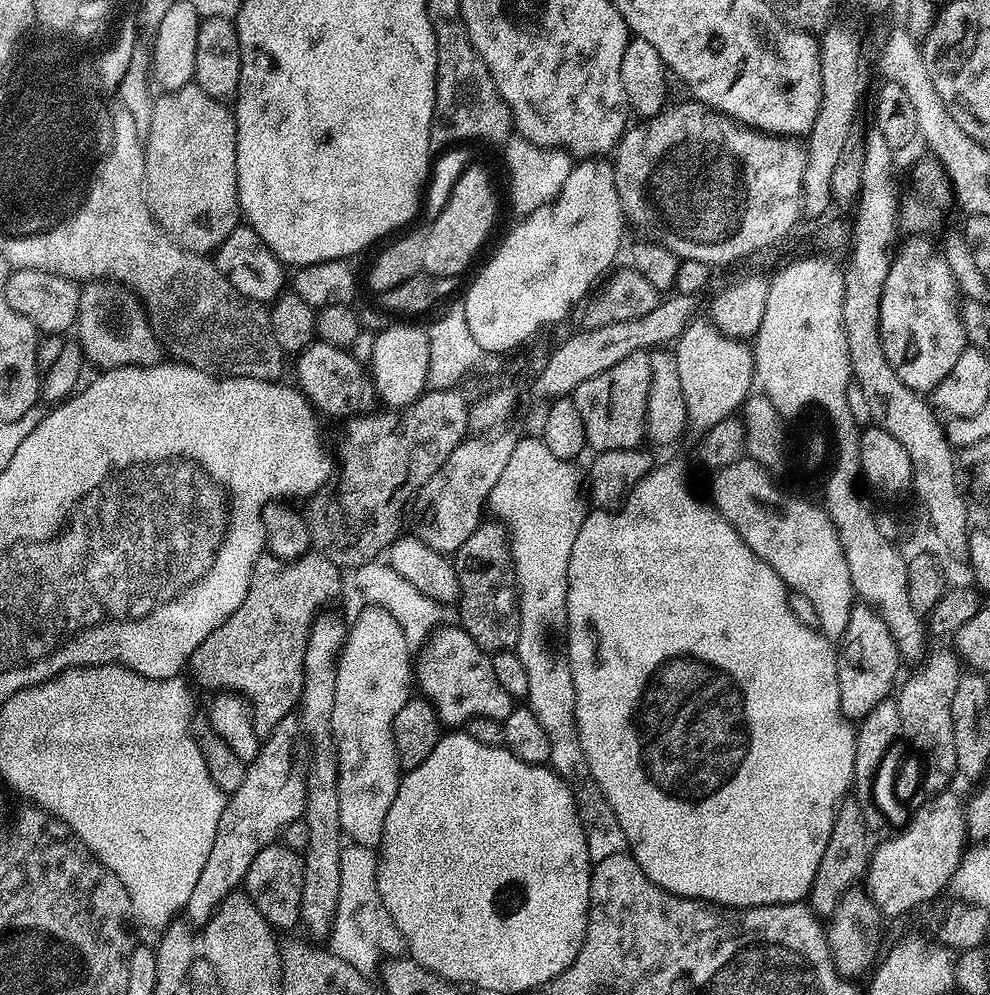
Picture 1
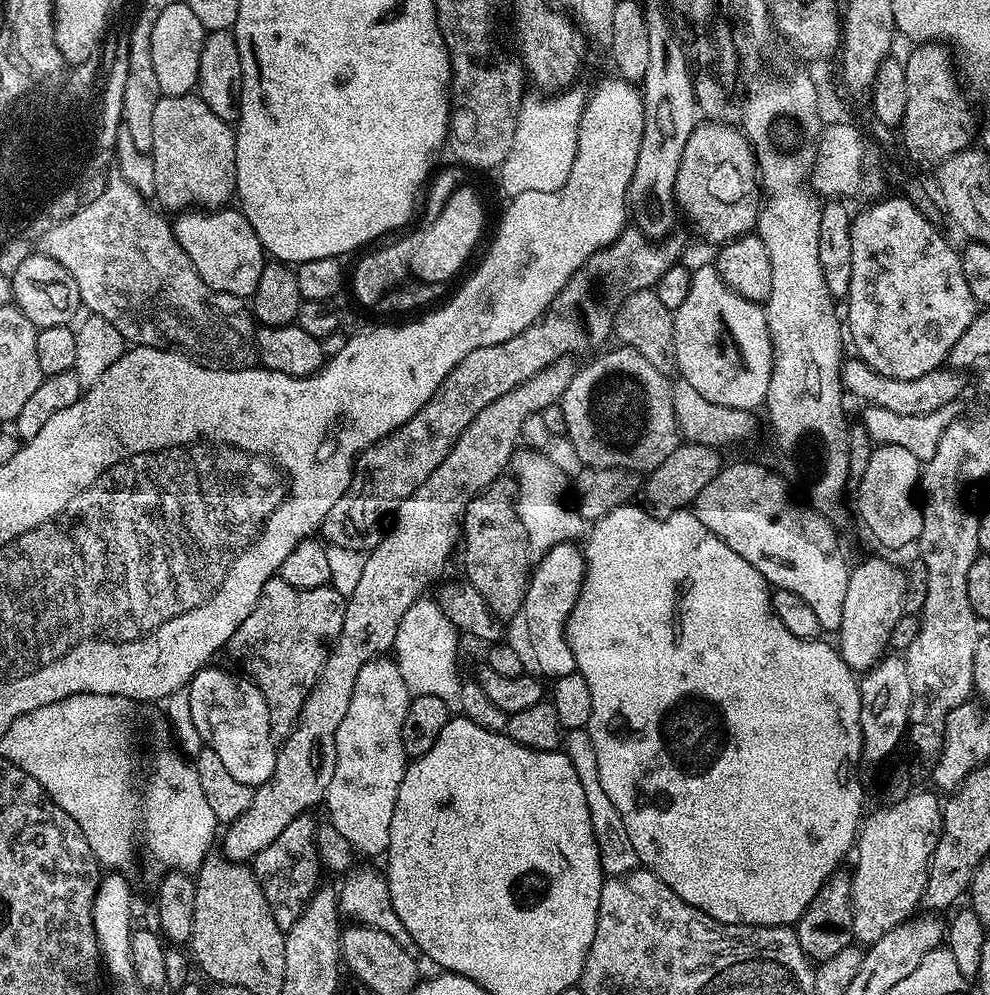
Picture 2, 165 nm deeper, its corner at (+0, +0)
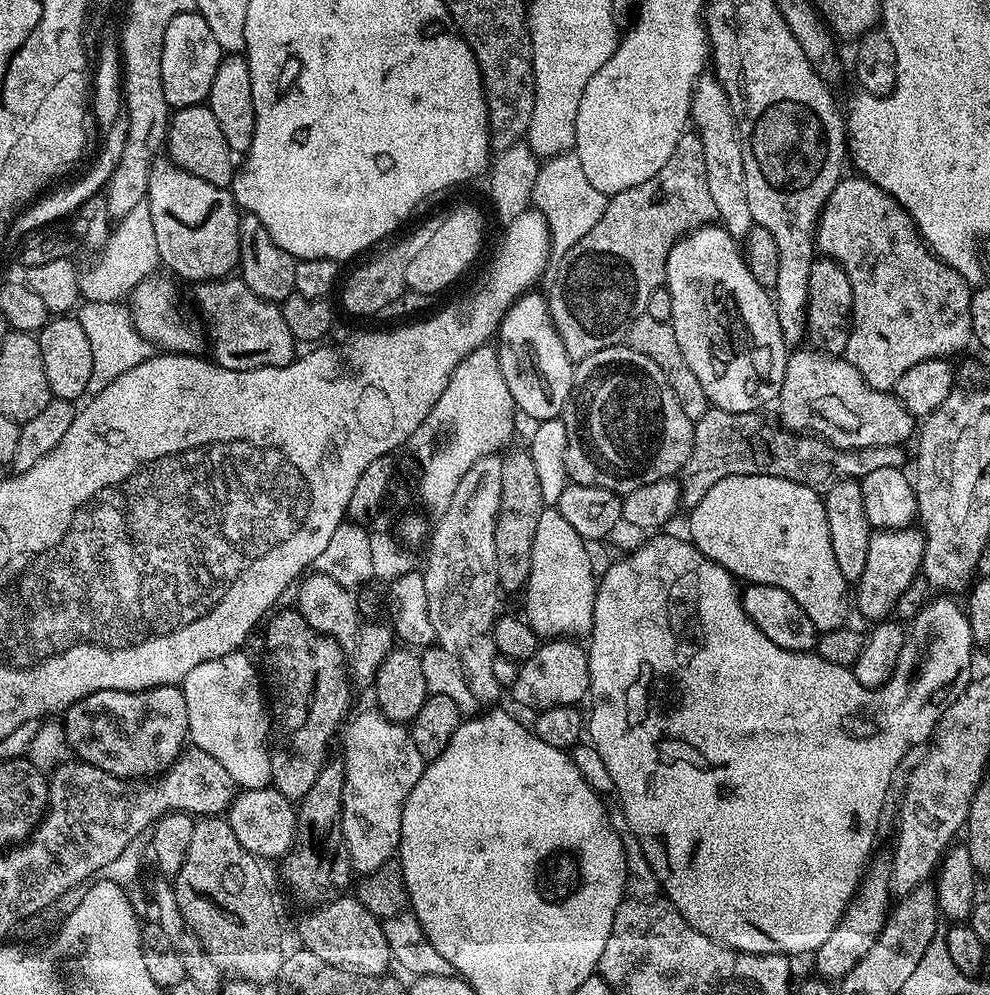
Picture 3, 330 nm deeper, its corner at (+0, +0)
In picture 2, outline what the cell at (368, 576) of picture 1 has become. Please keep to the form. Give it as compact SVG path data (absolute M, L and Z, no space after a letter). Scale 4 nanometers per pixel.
M421 598L402 614L402 622L398 622L398 634L392 643L394 659L402 674L402 682L406 682L409 697L429 696L442 698L446 702L449 713L460 712L460 685L462 677L456 673L456 655L460 652L461 633L442 614L439 603L435 599Z

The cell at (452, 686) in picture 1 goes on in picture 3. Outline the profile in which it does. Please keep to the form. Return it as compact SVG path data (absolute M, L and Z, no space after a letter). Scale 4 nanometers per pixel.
M572 638L545 639L537 648L536 653L523 661L518 667L518 678L510 685L512 696L524 708L539 710L541 708L553 708L554 706L579 705L580 699L589 695L590 666L588 665L588 649L583 643Z

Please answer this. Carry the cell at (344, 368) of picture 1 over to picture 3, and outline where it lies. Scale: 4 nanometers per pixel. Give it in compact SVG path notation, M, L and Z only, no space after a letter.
M225 278L206 280L195 285L196 308L206 333L206 344L211 359L226 370L254 370L255 368L281 368L297 359L297 341L293 340L282 318L280 304L258 298L243 280Z

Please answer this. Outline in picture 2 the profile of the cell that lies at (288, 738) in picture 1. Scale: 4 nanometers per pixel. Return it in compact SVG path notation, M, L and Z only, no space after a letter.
M565 358L546 366L538 374L534 374L526 382L522 382L510 394L504 394L454 442L450 454L442 458L438 470L410 494L410 498L402 501L399 508L394 512L394 519L390 527L381 535L378 546L365 555L365 566L362 569L362 578L359 579L358 586L354 592L346 597L344 606L344 617L342 618L342 630L338 634L335 644L331 645L326 662L320 671L320 677L316 679L316 685L310 690L306 702L300 711L300 717L296 719L296 724L292 727L292 733L276 748L276 761L274 762L274 772L265 784L257 787L252 793L252 801L247 810L239 818L227 825L224 836L223 855L229 860L237 862L251 861L253 856L257 856L262 849L270 846L294 818L305 815L316 803L323 801L328 794L330 778L334 778L334 762L336 761L336 731L338 722L342 722L343 715L346 714L346 706L350 706L350 698L354 694L354 682L358 682L358 670L366 666L366 662L383 657L385 654L393 651L392 643L398 634L398 622L402 622L402 614L415 602L425 595L424 587L428 580L432 580L448 564L448 559L452 556L452 551L457 551L458 541L462 536L462 521L466 506L490 482L494 482L499 476L505 475L506 469L511 465L512 456L515 455L518 445L521 443L520 431L522 422L526 418L543 413L544 409L553 407L563 397L566 386L576 376L577 365L572 365L571 359Z

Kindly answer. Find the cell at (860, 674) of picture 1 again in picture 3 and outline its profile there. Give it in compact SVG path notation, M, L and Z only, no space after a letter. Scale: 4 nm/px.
M919 527L873 531L870 551L866 557L866 570L854 584L854 608L871 622L884 622L896 611L898 598L902 598L906 586L921 575L924 566L924 534Z

